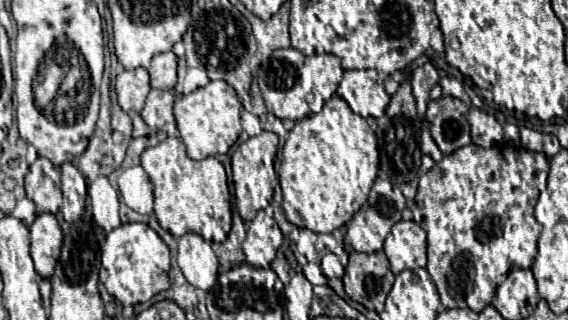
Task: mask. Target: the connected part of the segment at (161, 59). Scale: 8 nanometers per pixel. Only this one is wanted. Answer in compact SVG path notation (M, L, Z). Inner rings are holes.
M173 51L153 57L149 67L153 89L173 89L177 83L177 55Z

